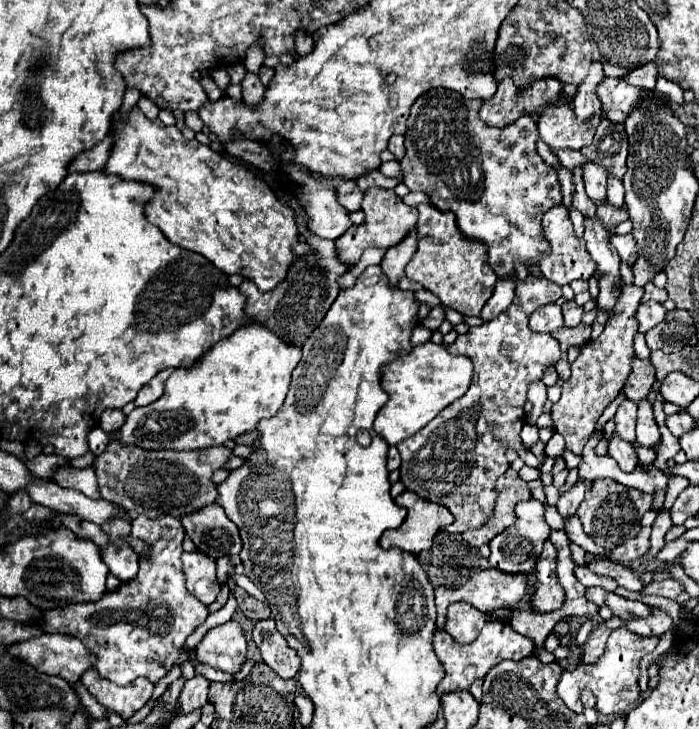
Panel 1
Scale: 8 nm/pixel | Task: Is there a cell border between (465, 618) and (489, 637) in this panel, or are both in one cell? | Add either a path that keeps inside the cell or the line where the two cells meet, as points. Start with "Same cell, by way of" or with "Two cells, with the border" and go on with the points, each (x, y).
Two cells, with the border (445, 630), (457, 643), (467, 644), (475, 641), (484, 624), (490, 619)

